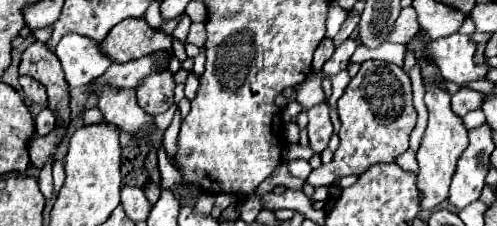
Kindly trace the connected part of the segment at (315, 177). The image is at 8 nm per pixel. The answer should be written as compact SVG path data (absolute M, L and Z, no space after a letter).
M366 60L360 66L356 78L352 78L348 84L344 96L338 100L338 116L342 124L340 146L334 152L334 160L330 164L322 164L308 176L308 182L314 188L330 186L334 180L348 174L360 176L370 164L394 162L402 152L408 150L408 138L416 124L410 78L396 64Z

